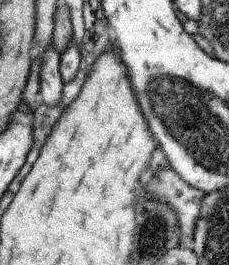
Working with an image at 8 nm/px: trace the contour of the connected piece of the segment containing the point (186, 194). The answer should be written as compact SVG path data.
M160 168L150 179L142 179L142 190L168 202L179 215L181 237L194 239L196 224L202 214L205 191L189 184L175 168Z

